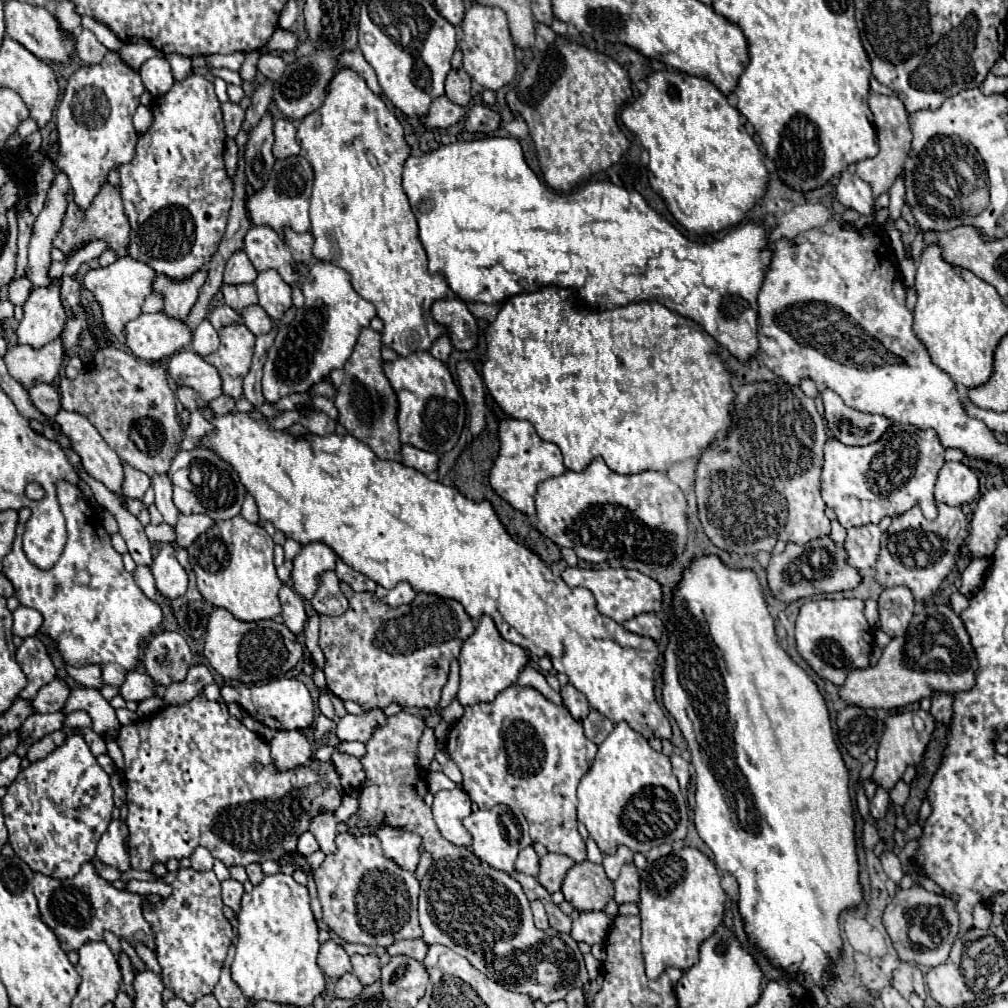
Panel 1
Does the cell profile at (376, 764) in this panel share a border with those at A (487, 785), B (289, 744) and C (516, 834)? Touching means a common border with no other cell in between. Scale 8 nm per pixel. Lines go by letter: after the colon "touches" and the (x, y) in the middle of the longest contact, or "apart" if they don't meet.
A: apart
B: apart
C: touches (475, 856)

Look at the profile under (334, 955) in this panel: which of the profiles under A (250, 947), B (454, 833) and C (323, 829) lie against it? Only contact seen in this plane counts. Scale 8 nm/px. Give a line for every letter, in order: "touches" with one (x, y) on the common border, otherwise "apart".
A: touches (319, 965)
B: apart
C: apart

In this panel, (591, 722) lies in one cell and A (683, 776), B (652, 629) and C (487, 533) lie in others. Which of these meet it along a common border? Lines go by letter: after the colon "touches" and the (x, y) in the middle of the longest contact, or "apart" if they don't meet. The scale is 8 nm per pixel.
A: apart
B: apart
C: touches (603, 715)

